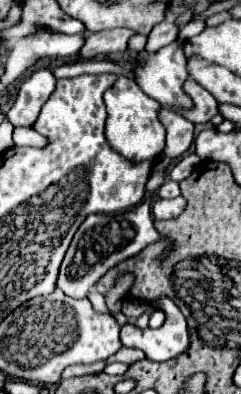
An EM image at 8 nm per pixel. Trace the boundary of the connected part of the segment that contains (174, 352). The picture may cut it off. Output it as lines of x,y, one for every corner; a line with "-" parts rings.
161,297
153,305
167,315
163,327
141,331
129,323
121,329
121,343
125,347
137,347
145,351
151,361
169,361
183,353
189,345
187,323
179,307
169,297

